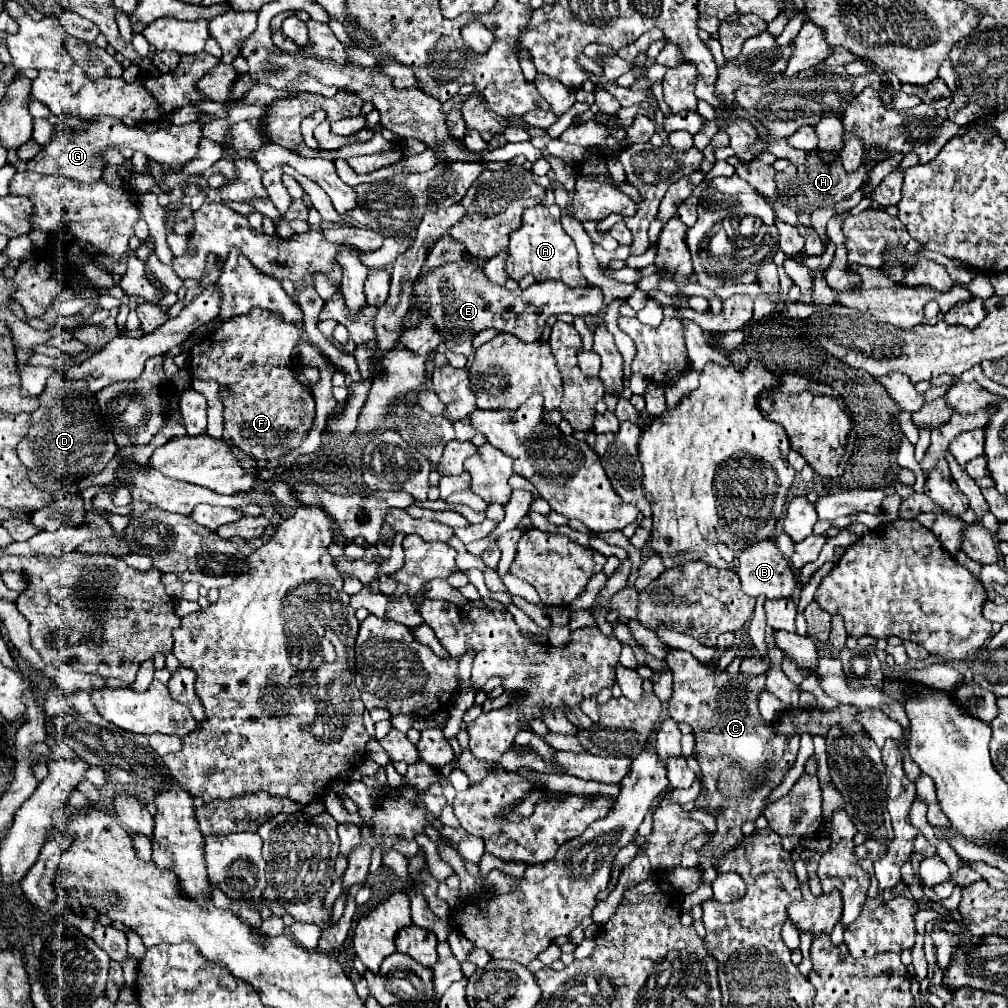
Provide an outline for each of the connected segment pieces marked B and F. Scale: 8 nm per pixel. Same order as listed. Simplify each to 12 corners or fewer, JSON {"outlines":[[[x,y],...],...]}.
{"outlines":[[[769,539],[719,555],[751,597],[793,599],[799,575]],[[261,307],[191,355],[215,379],[225,435],[261,461],[301,445],[315,419],[295,377],[301,329]]]}

